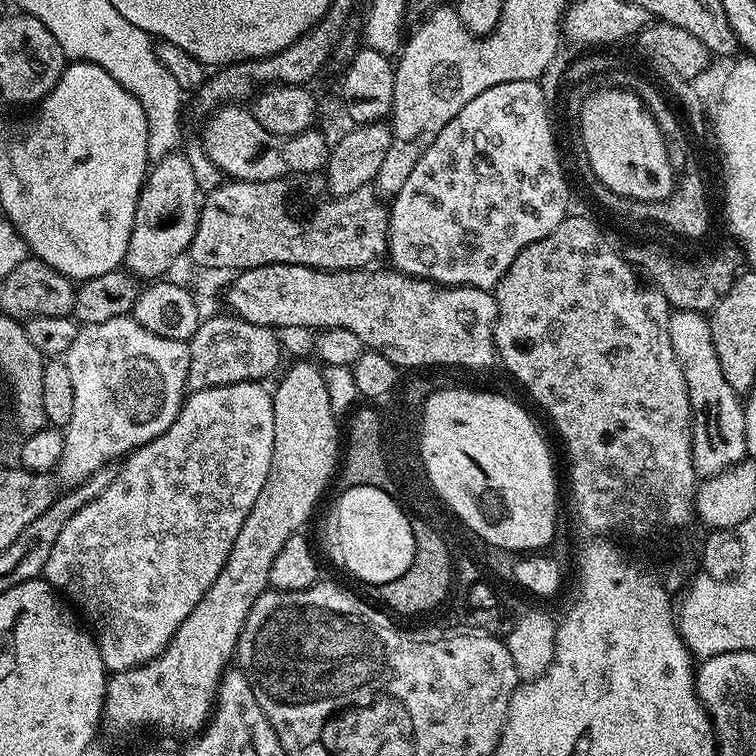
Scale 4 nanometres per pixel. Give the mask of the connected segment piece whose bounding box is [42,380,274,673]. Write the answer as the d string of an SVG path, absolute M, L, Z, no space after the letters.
M251 380L230 386L203 388L191 393L180 405L180 413L176 415L171 426L158 438L139 445L121 463L125 464L119 465L114 482L110 482L110 486L106 486L106 490L102 490L102 494L98 494L89 504L82 506L82 510L78 510L78 514L74 514L74 518L70 518L66 526L62 526L62 534L58 534L54 550L50 550L50 558L46 558L42 576L57 593L63 594L69 601L72 599L71 603L79 609L82 616L84 611L83 619L94 633L102 662L109 673L135 668L157 655L168 640L174 638L178 626L186 622L190 610L194 610L194 606L202 602L206 590L210 590L214 578L218 578L218 574L224 569L226 558L234 546L234 538L238 538L238 530L242 530L242 522L246 522L246 514L250 514L250 506L254 506L258 494L262 494L262 486L266 486L266 474L270 474L270 458L274 454L274 406L272 392L264 387L263 383Z

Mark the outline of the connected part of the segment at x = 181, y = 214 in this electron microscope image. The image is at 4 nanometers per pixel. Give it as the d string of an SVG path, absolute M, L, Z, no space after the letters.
M174 151L155 161L154 167L144 178L144 188L140 191L138 206L134 210L134 226L130 234L130 246L124 255L123 267L141 282L155 282L167 277L172 271L174 258L185 255L192 244L200 221L201 203L190 162L184 157L183 151Z

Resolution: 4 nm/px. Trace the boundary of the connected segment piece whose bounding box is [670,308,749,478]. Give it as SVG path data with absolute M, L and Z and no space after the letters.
M675 309L670 318L670 346L674 346L676 361L682 366L682 374L686 378L688 397L692 403L692 460L696 464L697 477L717 476L726 468L739 464L749 455L748 439L746 438L745 401L741 393L730 386L726 374L722 374L722 362L714 350L712 341L712 321L703 312Z

